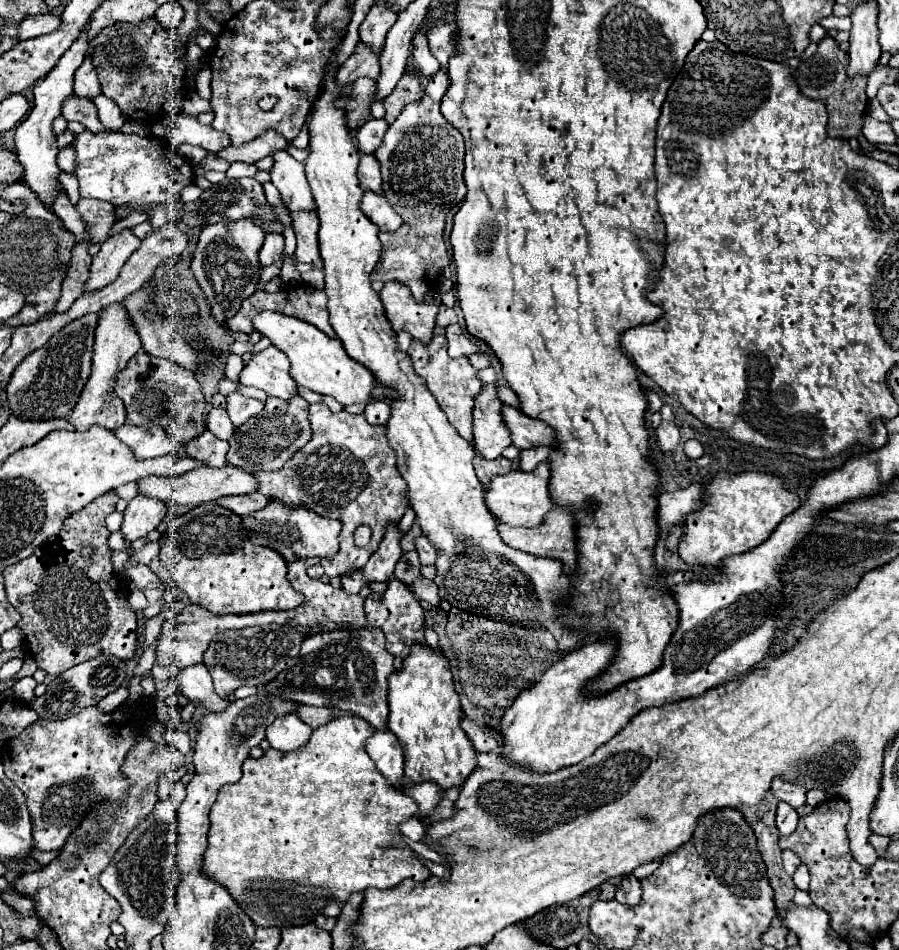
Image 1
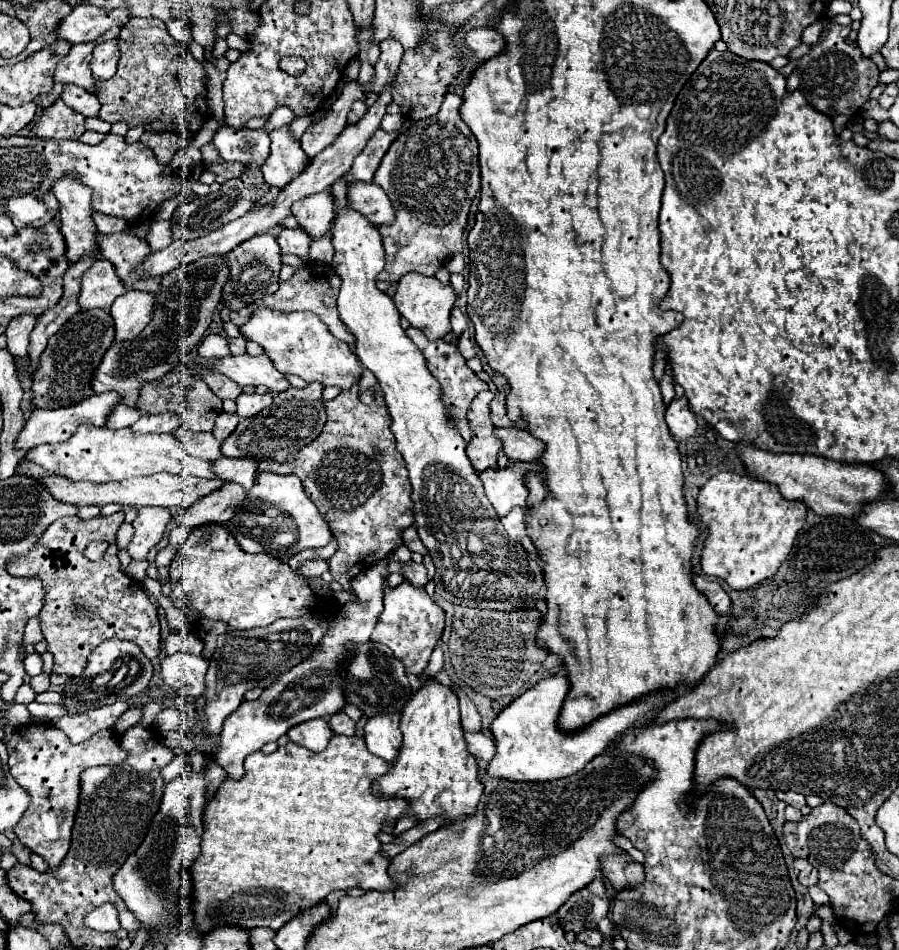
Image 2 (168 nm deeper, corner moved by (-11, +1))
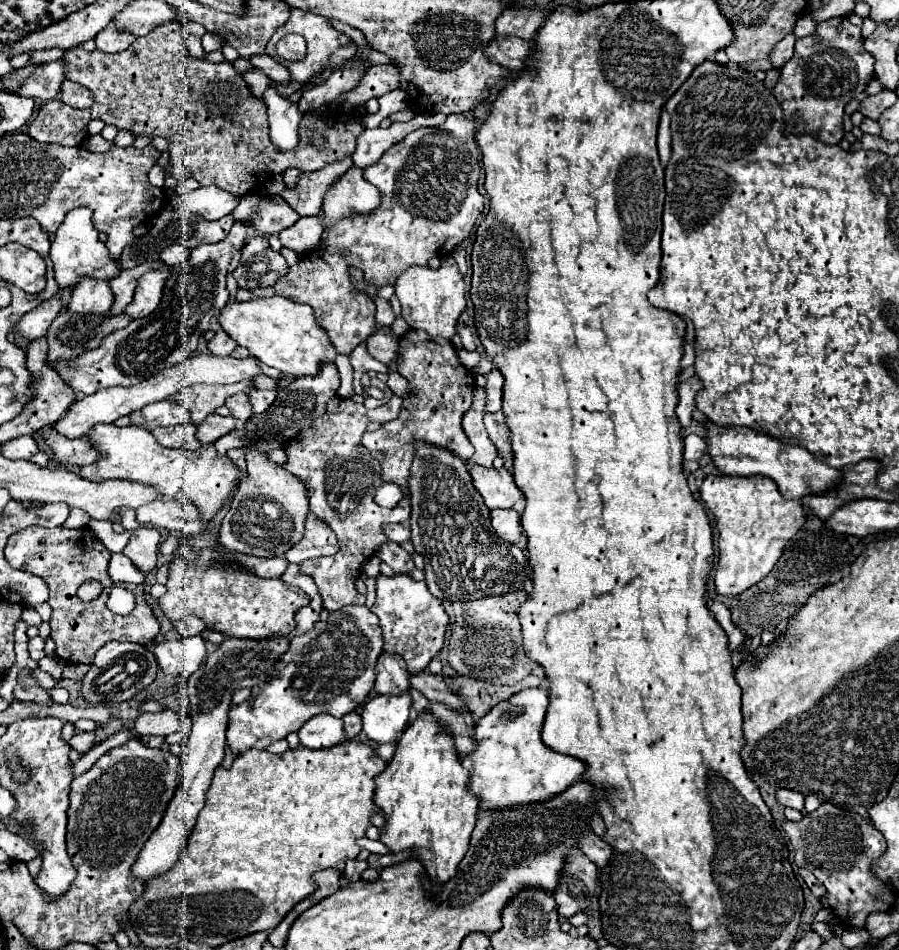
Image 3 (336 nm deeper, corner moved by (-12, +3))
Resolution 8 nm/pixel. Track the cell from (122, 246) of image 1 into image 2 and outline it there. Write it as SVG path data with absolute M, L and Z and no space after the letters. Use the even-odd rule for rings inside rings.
M100 257L88 273L84 273L82 289L78 297L78 305L82 309L110 309L112 301L120 295L124 295L128 289L124 283L116 277L116 269L112 263L108 263L104 257Z

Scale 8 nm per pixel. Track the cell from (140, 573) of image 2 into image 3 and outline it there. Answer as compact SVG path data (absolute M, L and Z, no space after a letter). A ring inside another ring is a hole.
M113 553L109 561L109 575L113 581L125 581L125 583L143 583L145 575L135 569L135 565L123 555Z

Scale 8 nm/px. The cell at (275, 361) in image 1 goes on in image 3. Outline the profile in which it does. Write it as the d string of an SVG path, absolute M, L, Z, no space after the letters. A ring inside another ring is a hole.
M191 355L181 365L169 367L161 375L155 375L155 377L151 377L147 381L141 381L141 385L135 385L135 387L109 387L109 389L101 389L101 391L97 391L93 395L85 395L83 399L73 401L73 405L65 411L65 417L61 417L61 421L53 423L53 427L61 435L65 435L69 439L77 439L77 437L83 437L97 423L115 423L119 417L131 415L133 411L139 411L139 409L143 409L145 405L149 405L153 401L169 399L177 391L181 391L185 387L191 387L195 383L231 385L231 383L239 383L239 381L249 381L259 373L261 373L261 369L257 365L257 359L253 359L253 357L235 359L235 357Z

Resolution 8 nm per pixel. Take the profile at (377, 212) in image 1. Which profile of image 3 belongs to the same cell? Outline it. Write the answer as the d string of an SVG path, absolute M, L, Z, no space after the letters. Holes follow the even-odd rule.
M351 167L327 189L323 197L325 227L353 213L371 213L379 203L381 195L377 193L377 189L363 179L361 169Z

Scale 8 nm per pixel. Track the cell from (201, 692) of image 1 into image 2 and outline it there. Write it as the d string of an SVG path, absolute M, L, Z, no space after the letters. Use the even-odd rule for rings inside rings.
M188 651L166 655L162 659L164 683L182 695L190 695L190 697L204 695L206 671L208 671L208 661Z

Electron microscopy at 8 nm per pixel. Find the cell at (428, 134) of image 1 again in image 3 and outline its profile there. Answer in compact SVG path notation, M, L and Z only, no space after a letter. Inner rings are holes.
M471 111L449 115L441 127L425 127L409 133L403 141L393 145L377 163L363 169L365 181L377 185L381 193L381 205L371 215L351 215L349 219L339 219L333 227L323 231L323 247L317 247L315 251L303 255L301 261L291 267L289 273L281 277L273 287L257 287L253 291L239 287L235 297L239 301L249 301L267 295L281 295L295 303L311 305L317 325L325 329L337 353L349 355L359 343L367 341L367 337L377 331L377 323L373 317L375 303L369 295L351 285L349 269L363 269L365 279L379 289L383 285L395 285L397 277L413 265L427 265L431 257L443 259L445 255L449 255L471 235L475 221L485 209L485 199L477 191L479 171L479 145L475 141L475 117Z

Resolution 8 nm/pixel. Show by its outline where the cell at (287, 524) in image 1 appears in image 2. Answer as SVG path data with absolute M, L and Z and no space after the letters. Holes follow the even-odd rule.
M262 473L256 477L254 487L248 491L242 507L228 521L228 529L248 553L268 553L278 559L288 559L302 549L318 549L334 539L328 521L318 513L312 499L304 493L298 477L282 477L274 473Z

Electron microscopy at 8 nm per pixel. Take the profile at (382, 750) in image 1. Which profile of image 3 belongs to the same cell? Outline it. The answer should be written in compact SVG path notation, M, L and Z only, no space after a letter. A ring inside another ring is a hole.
M411 693L377 695L361 711L363 731L375 743L393 743L409 723Z

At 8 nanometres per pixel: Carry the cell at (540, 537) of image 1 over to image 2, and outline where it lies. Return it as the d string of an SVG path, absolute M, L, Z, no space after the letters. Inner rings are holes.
M516 507L516 509L512 509L506 517L502 517L500 521L502 521L506 533L508 533L514 541L522 543L522 547L524 547L528 553L538 555L538 549L534 547L534 541L528 537L526 515L528 515L528 509L526 509L526 507Z

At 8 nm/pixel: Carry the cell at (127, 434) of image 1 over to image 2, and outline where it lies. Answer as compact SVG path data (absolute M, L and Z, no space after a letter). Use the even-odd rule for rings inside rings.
M142 415L130 429L136 435L148 433L174 433L180 427L180 419L176 415Z

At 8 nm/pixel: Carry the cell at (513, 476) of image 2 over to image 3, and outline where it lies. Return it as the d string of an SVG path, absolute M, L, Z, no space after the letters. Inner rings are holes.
M471 465L469 473L475 489L481 493L489 509L495 509L495 507L511 509L519 499L523 499L523 493L517 489L511 477L511 471L507 471L505 467L487 469L481 465Z

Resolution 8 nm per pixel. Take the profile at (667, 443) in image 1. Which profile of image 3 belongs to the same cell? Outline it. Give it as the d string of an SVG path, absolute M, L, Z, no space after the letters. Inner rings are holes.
M691 377L679 385L679 405L677 405L677 417L683 427L689 427L691 413L695 409L695 395L703 389L703 383L697 377Z

